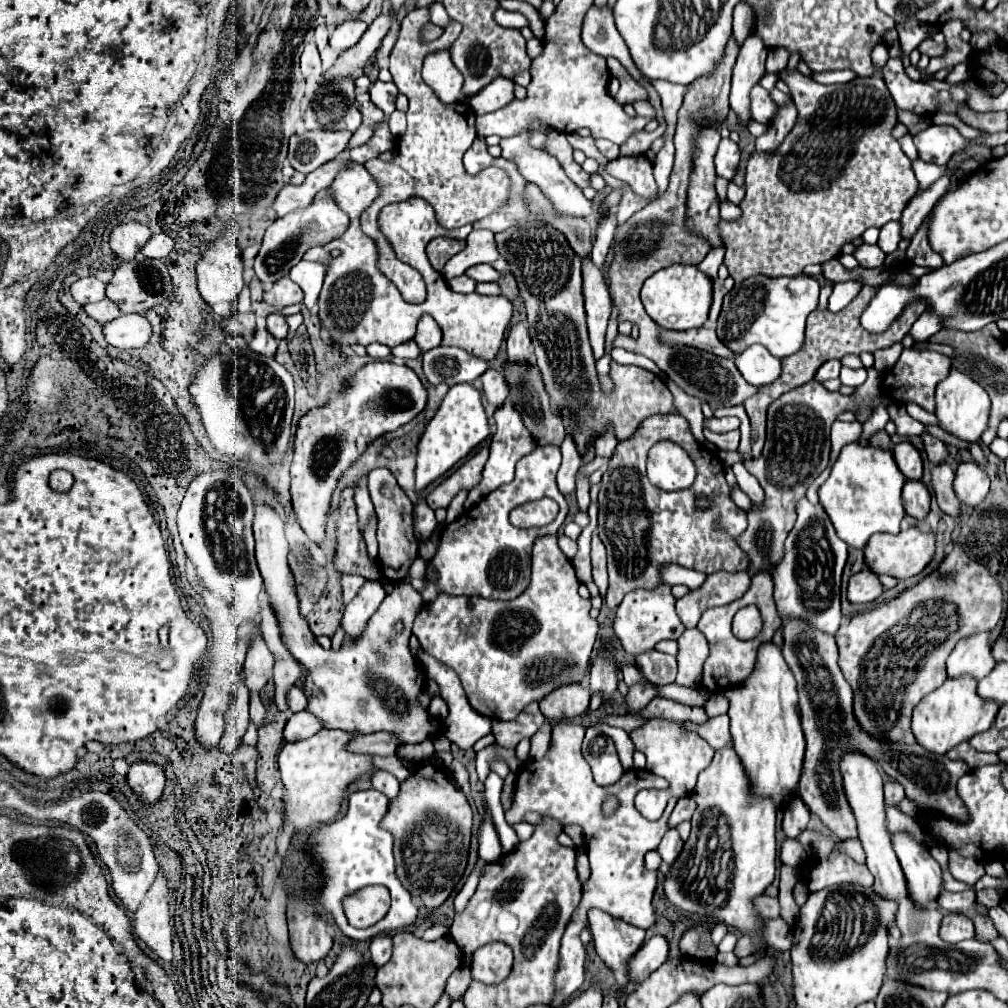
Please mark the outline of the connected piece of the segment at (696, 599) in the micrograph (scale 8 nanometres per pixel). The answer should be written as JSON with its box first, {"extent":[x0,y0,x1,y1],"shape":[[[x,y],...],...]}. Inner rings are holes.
{"extent":[675,572,751,628],"shape":[[[717,572],[709,574],[701,588],[695,592],[687,592],[677,600],[675,610],[685,624],[685,628],[695,628],[699,616],[713,606],[725,606],[737,598],[741,598],[751,584],[751,576],[747,572]]]}

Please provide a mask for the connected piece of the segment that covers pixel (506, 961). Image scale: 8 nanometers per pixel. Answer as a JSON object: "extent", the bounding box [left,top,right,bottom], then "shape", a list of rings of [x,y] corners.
{"extent":[471,944,513,984],"shape":[[[485,944],[475,950],[471,962],[471,976],[483,984],[499,984],[509,976],[513,952],[505,944]]]}

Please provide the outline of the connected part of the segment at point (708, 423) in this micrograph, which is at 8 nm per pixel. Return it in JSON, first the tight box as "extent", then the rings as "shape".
{"extent":[703,418,739,432],"shape":[[[711,418],[711,420],[705,420],[703,426],[713,432],[729,432],[729,430],[739,428],[739,420],[737,418]]]}

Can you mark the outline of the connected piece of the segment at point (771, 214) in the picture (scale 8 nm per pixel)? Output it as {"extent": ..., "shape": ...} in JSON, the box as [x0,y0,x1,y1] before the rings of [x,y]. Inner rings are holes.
{"extent":[719,68,919,282],"shape":[[[789,68],[781,70],[779,78],[789,86],[791,100],[799,104],[797,122],[775,152],[755,150],[749,156],[744,184],[747,188],[741,204],[743,216],[737,222],[721,220],[719,224],[727,248],[725,264],[735,282],[757,274],[769,278],[799,276],[807,264],[823,264],[835,258],[843,244],[853,242],[867,228],[881,228],[891,220],[899,220],[907,202],[919,192],[919,182],[911,172],[909,158],[891,136],[891,130],[899,122],[897,106],[879,74],[831,86],[817,84],[799,70]]]}

